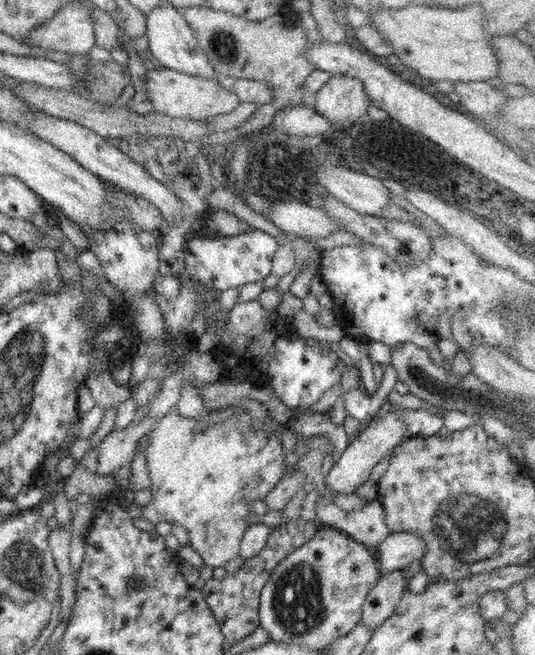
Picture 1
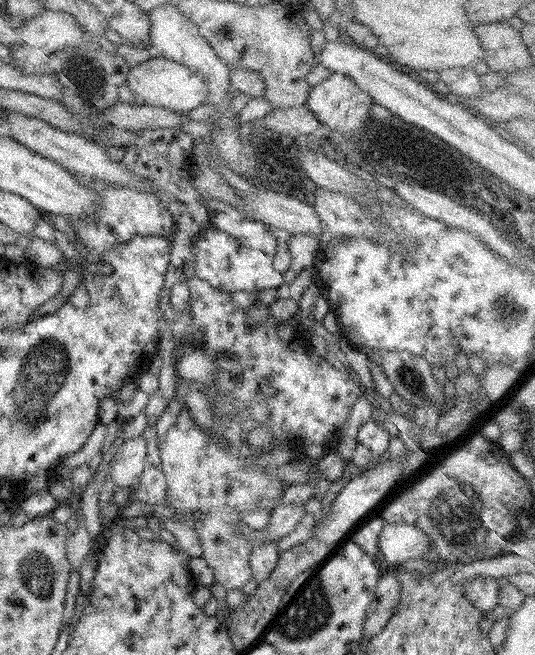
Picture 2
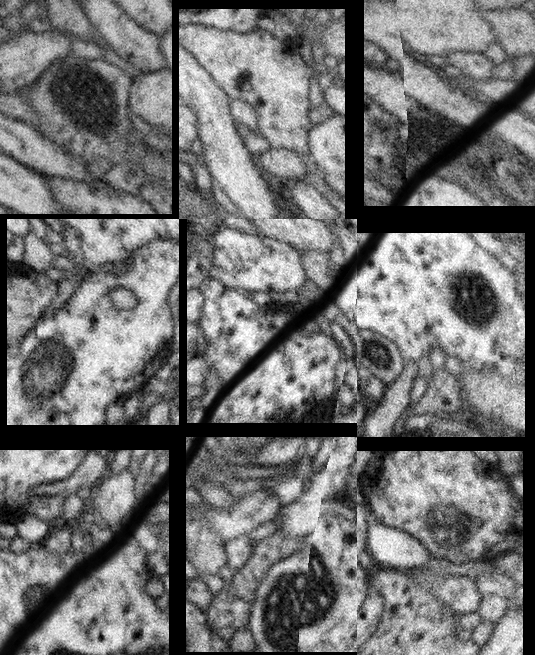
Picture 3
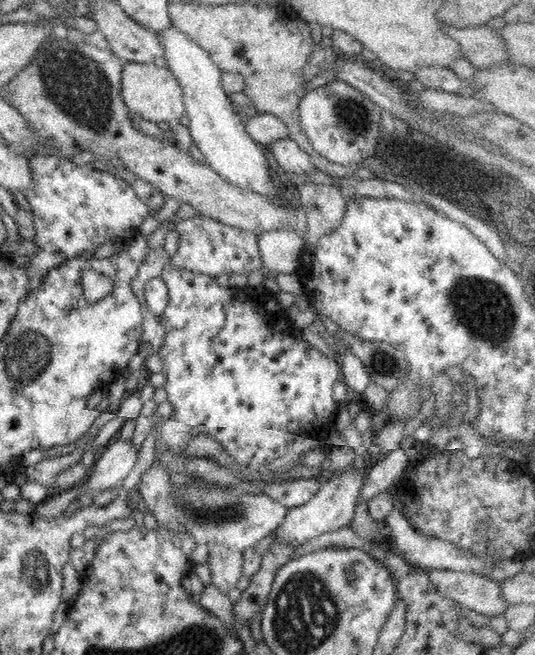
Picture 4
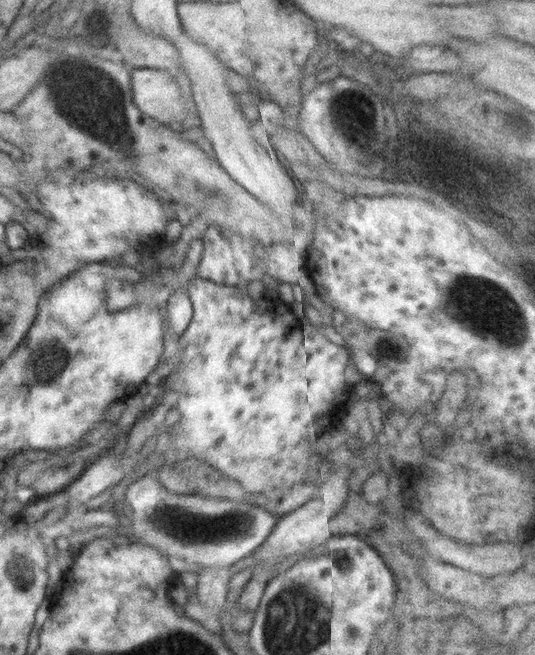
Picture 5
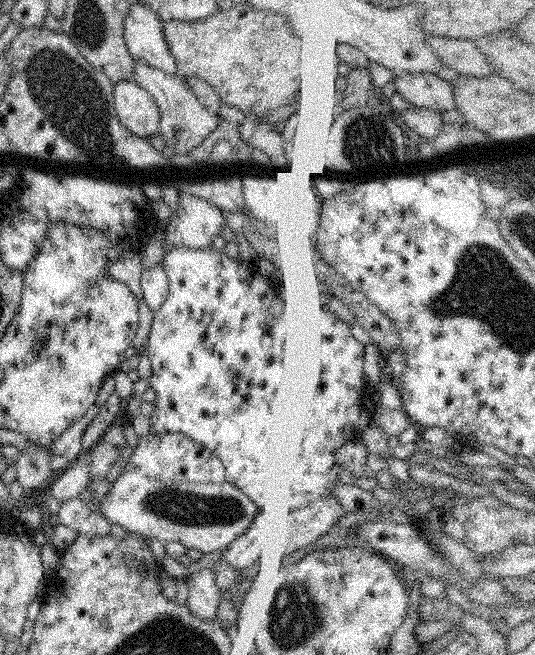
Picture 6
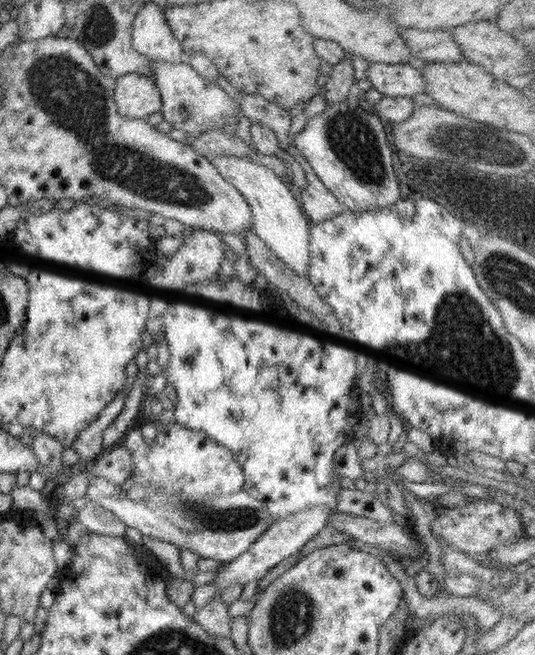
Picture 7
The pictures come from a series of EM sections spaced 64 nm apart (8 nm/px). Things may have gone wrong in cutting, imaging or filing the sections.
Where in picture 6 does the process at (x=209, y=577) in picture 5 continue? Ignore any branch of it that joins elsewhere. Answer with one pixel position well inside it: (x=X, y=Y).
(x=203, y=592)

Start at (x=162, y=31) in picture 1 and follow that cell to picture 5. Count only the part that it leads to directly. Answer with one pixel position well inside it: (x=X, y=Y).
(x=245, y=161)

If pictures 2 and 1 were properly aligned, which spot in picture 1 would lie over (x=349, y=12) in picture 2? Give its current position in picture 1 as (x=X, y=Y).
(x=353, y=19)

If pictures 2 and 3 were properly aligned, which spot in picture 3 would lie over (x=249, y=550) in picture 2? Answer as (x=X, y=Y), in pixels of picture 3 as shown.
(x=226, y=531)

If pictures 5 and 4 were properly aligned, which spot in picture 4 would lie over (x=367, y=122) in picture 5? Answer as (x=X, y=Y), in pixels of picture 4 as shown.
(x=365, y=127)

